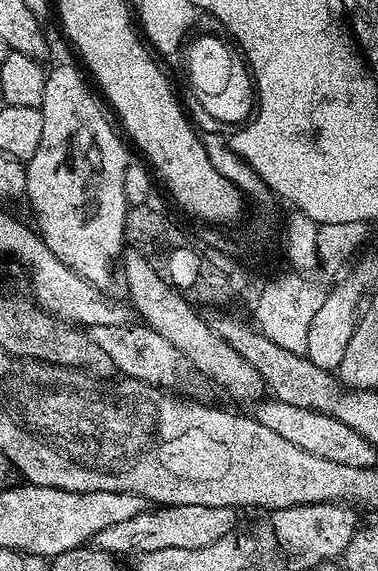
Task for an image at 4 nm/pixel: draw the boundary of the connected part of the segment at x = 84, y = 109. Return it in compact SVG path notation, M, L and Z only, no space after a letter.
M57 65L48 70L40 107L43 115L43 139L39 139L39 151L35 151L35 155L25 166L27 187L24 200L29 201L33 208L41 242L65 266L71 267L81 278L87 279L87 283L91 283L96 289L109 291L116 281L118 284L119 266L126 248L124 225L130 204L127 195L123 195L123 171L127 171L131 157L125 150L126 142L122 134L109 126L109 121L101 110L102 102L91 88L86 74L78 69L73 65Z

